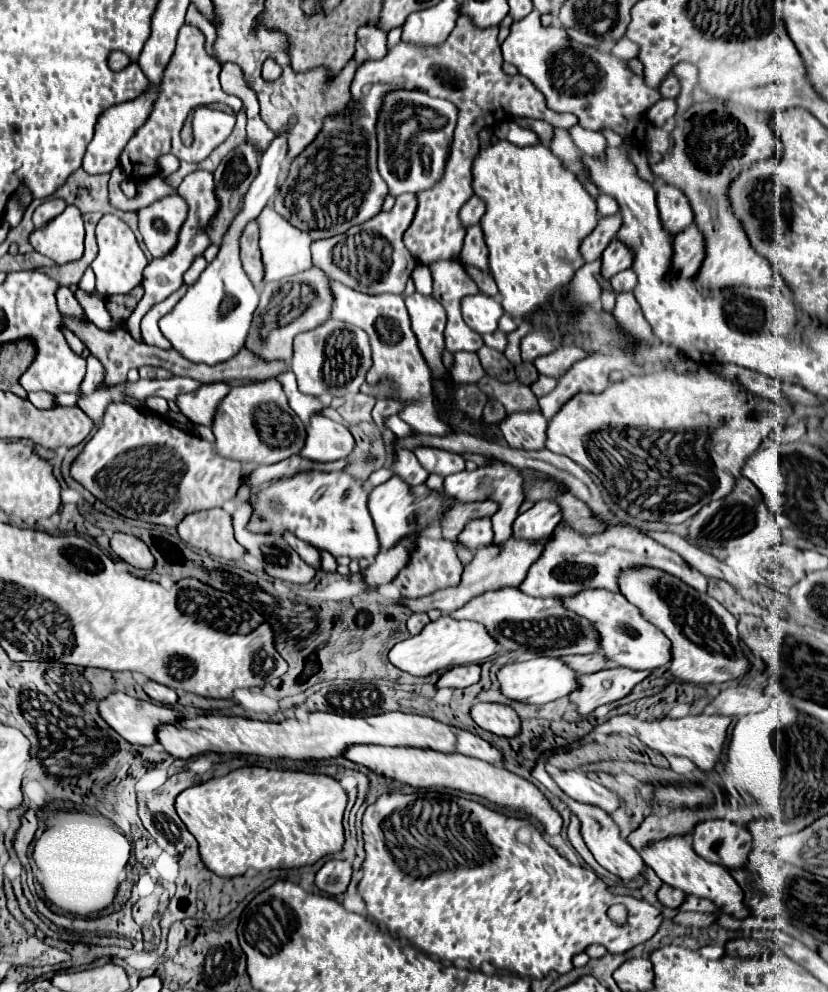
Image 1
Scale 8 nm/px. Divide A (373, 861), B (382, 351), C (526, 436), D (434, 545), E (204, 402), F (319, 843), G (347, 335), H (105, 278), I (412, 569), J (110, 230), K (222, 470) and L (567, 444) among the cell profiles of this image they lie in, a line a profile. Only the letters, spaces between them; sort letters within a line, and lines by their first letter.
A
B
C
D I
E
F
G
H J
K
L

